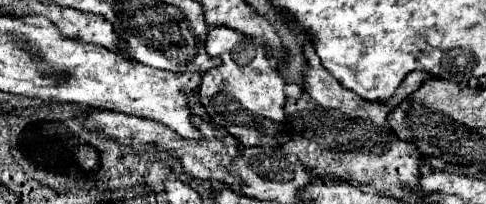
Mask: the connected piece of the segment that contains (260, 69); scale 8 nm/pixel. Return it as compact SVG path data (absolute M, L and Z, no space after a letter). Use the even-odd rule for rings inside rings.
M217 26L207 32L207 54L213 58L221 58L221 66L215 66L201 74L201 86L199 86L199 98L205 106L207 114L213 118L215 124L225 126L229 134L233 134L243 146L279 146L289 140L283 128L283 102L285 102L285 80L273 66L273 62L267 58L267 50L255 42L253 38L235 32L227 26Z

